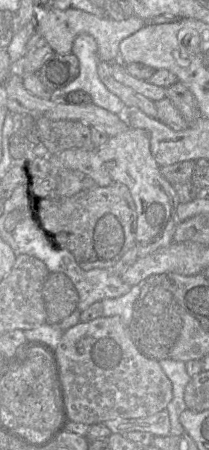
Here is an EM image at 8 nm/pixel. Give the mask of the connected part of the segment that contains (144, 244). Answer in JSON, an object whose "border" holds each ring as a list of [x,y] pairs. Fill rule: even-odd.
{"border":[[[130,127],[127,131],[110,137],[103,146],[98,147],[95,151],[103,163],[114,161],[114,168],[109,171],[112,181],[125,184],[134,200],[137,211],[138,258],[170,245],[178,224],[176,210],[180,202],[176,191],[162,176],[160,166],[152,156],[149,133],[144,129]]]}

